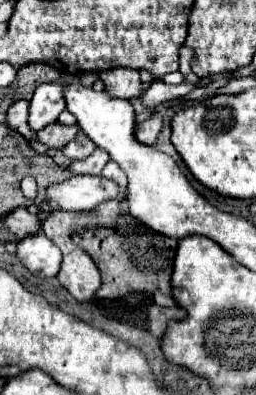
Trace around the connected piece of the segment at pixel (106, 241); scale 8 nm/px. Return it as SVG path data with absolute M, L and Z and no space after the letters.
M123 213L119 225L115 225L113 229L87 229L73 237L75 243L91 255L91 259L101 271L103 285L97 291L97 297L119 299L129 293L171 295L171 273L177 251L177 239L147 231L151 229L145 229L145 225L137 225L137 221L131 221L131 217Z

